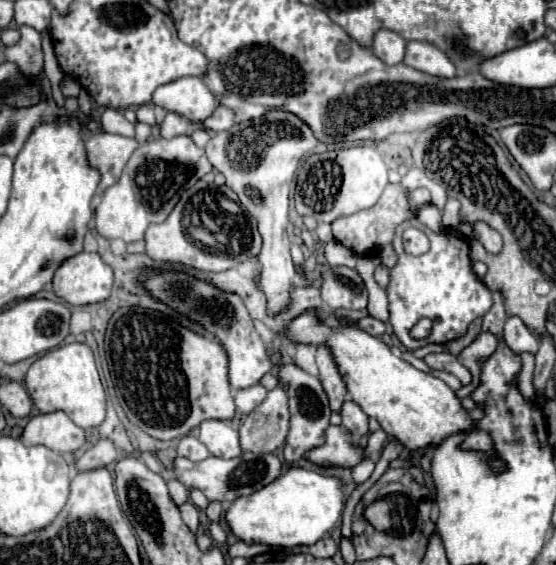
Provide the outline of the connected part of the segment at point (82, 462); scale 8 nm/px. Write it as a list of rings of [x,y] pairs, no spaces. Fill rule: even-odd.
[[[99,440],[77,460],[77,470],[93,470],[93,468],[109,466],[115,464],[115,460],[119,460],[117,446],[111,440]]]

